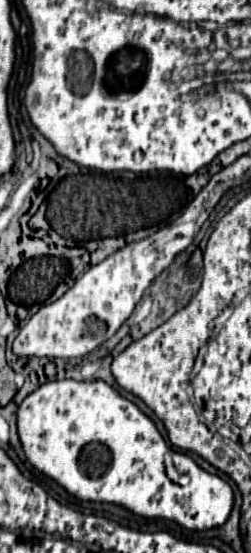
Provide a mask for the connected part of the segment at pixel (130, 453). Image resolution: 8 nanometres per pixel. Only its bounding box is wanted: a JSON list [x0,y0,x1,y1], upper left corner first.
[18,380,234,530]

